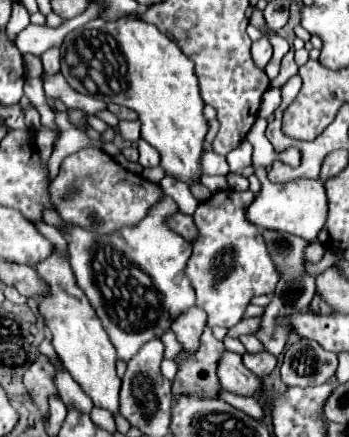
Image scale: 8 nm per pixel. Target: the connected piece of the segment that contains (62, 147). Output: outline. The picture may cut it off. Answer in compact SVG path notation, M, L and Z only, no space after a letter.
M46 96L48 105L54 112L54 122L58 124L58 130L60 130L60 136L54 144L54 152L48 160L50 164L50 180L53 180L58 175L58 168L62 164L62 160L86 146L94 146L94 148L102 148L102 142L100 140L94 140L88 132L80 130L78 126L74 126L70 120L68 120L68 114L66 112L60 112L56 110L54 100Z

